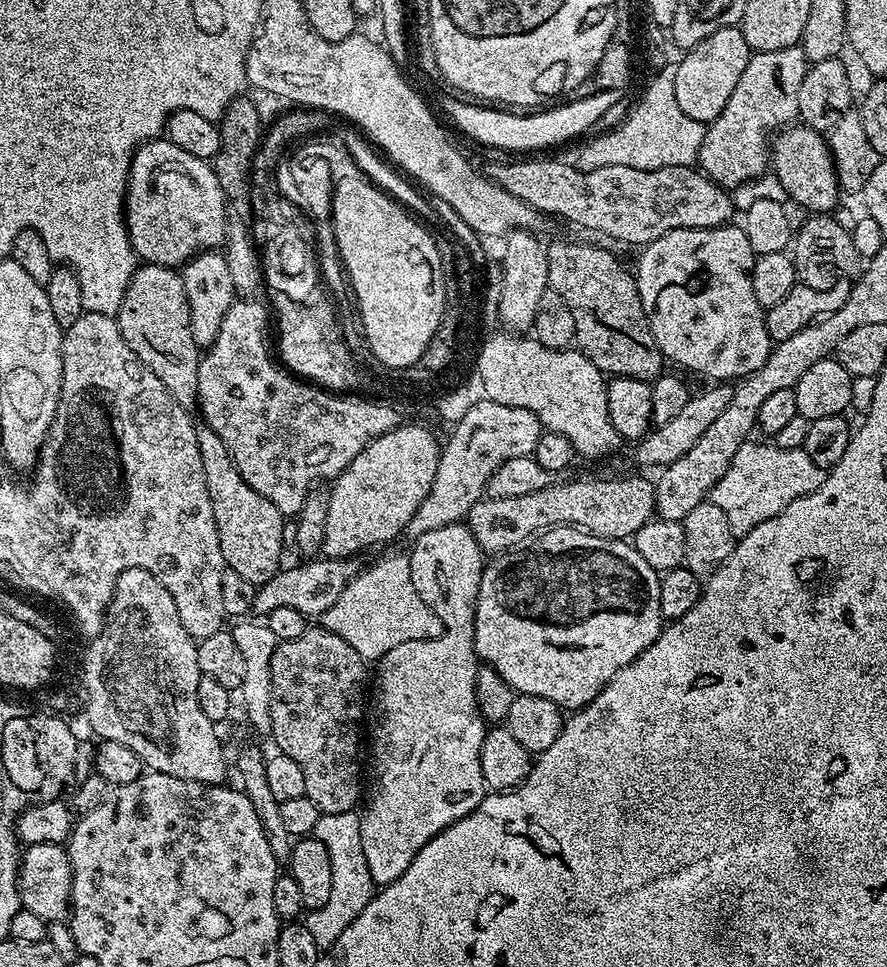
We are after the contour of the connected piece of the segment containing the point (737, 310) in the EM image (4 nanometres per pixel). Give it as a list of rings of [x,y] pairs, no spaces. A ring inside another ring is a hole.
[[[729,222],[721,224],[719,228],[675,228],[670,230],[666,234],[662,234],[662,238],[643,245],[641,252],[644,253],[641,254],[636,268],[634,267],[642,310],[646,314],[650,330],[654,334],[654,342],[658,342],[665,361],[672,363],[673,360],[678,367],[685,368],[688,372],[697,372],[700,376],[709,376],[709,381],[712,382],[736,382],[741,378],[748,377],[754,370],[758,370],[758,366],[762,366],[762,362],[766,362],[766,358],[771,354],[774,347],[774,342],[766,330],[765,309],[761,308],[758,298],[754,298],[754,286],[752,285],[754,253],[750,246],[750,238],[746,238],[743,227],[736,225],[735,228],[734,225],[735,223]]]

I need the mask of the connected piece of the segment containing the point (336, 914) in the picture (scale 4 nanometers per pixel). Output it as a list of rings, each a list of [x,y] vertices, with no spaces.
[[[355,811],[330,814],[326,817],[326,827],[323,832],[322,847],[330,850],[334,886],[330,890],[330,898],[326,906],[309,911],[306,923],[310,934],[314,934],[316,945],[327,950],[332,947],[338,934],[342,934],[342,930],[346,930],[346,926],[350,926],[350,922],[354,922],[354,918],[358,918],[360,911],[367,906],[368,901],[374,895],[374,885],[370,875],[370,866],[366,862],[366,854],[362,850],[359,815]]]

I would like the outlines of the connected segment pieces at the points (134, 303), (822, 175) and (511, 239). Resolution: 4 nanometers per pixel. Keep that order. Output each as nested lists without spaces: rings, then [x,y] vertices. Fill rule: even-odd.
[[[141,263],[126,286],[122,306],[115,309],[114,315],[126,346],[134,350],[142,366],[184,408],[195,409],[202,349],[194,342],[194,334],[190,334],[190,302],[186,302],[183,275],[175,268]]]
[[[788,126],[771,141],[770,168],[784,187],[785,197],[801,204],[812,214],[828,214],[833,211],[836,199],[842,196],[835,162],[829,141],[821,133],[807,126]],[[780,136],[780,137],[779,137]],[[777,139],[777,140],[776,140]]]
[[[517,230],[507,233],[503,241],[504,253],[498,256],[498,277],[501,286],[500,320],[505,329],[528,330],[536,321],[538,302],[542,302],[542,294],[548,287],[548,250],[536,236],[528,230]]]

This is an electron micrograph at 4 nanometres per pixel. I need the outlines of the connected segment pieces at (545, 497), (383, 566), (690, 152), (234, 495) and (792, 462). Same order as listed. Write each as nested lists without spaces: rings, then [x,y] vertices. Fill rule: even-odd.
[[[616,476],[613,480],[553,482],[542,490],[534,490],[534,494],[521,494],[519,498],[485,498],[468,511],[466,523],[485,554],[508,554],[544,529],[561,526],[580,528],[598,538],[628,540],[655,516],[655,483],[644,476]]]
[[[404,554],[388,556],[373,568],[365,567],[342,590],[338,602],[324,612],[322,627],[354,646],[365,662],[379,662],[394,646],[402,646],[402,642],[433,640],[444,632],[438,614],[418,598],[410,578],[410,562]]]
[[[669,66],[669,68],[664,68],[656,77],[649,79],[647,81],[649,85],[648,94],[645,96],[643,104],[636,108],[632,108],[628,115],[625,116],[622,123],[617,126],[617,128],[611,128],[606,134],[601,136],[592,136],[589,139],[589,144],[585,146],[580,152],[580,157],[574,160],[577,168],[583,170],[583,172],[589,172],[590,170],[598,170],[602,166],[634,166],[638,170],[654,170],[655,168],[661,168],[662,166],[690,166],[693,165],[698,159],[701,150],[702,138],[705,137],[706,126],[696,119],[690,118],[690,114],[685,114],[682,111],[682,106],[678,106],[678,98],[674,98],[674,74],[676,73],[675,67]]]
[[[207,426],[196,429],[198,454],[202,454],[202,474],[206,474],[206,490],[210,490],[210,506],[214,506],[214,526],[218,526],[218,546],[222,546],[222,558],[225,565],[234,574],[246,578],[246,582],[257,586],[270,582],[280,571],[279,558],[282,556],[283,534],[286,518],[270,502],[262,498],[238,474],[226,442],[214,434]]]
[[[775,442],[752,443],[744,443],[734,454],[730,466],[726,466],[726,474],[718,478],[710,493],[710,502],[726,514],[726,522],[730,522],[730,530],[738,538],[754,530],[758,522],[766,522],[766,518],[774,518],[774,514],[786,510],[790,502],[817,492],[826,475],[825,469],[810,462],[810,454],[803,447],[782,450]]]

